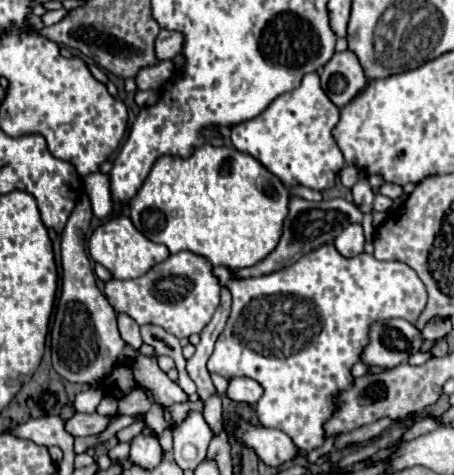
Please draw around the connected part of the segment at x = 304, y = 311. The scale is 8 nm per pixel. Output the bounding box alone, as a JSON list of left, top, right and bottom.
[208,244,428,452]

